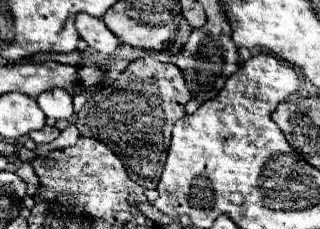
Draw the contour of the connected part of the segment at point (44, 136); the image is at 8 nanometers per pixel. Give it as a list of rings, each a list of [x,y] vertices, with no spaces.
[[[45,125],[43,129],[39,129],[39,131],[31,131],[29,133],[29,137],[35,141],[35,143],[51,143],[53,139],[57,139],[59,137],[59,129],[57,127],[49,127],[49,125]]]

